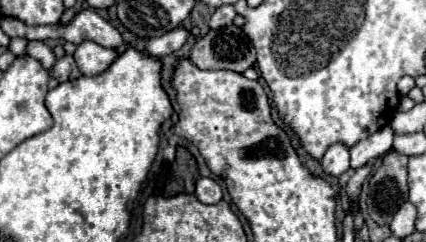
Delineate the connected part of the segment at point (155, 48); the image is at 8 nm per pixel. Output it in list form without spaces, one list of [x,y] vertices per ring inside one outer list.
[[[176,28],[160,38],[150,38],[144,52],[152,58],[162,58],[166,54],[172,54],[176,52],[184,42],[186,42],[186,36],[188,36],[188,30],[186,28]]]

